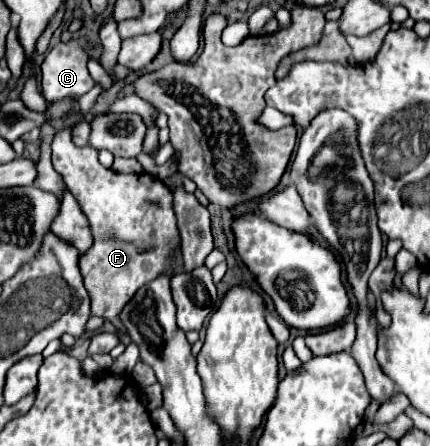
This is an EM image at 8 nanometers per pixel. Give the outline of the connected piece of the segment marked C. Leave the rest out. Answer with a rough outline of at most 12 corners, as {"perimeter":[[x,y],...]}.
{"perimeter":[[86,39],[44,57],[46,99],[80,99],[94,87]]}

